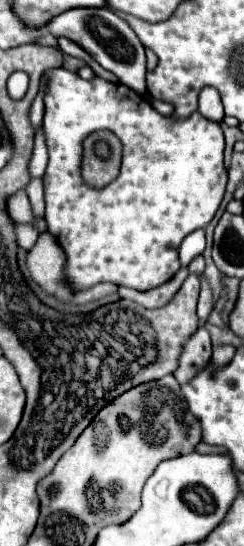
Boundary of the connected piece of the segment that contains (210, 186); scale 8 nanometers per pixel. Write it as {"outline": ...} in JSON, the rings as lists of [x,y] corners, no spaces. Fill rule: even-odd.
{"outline":[[[57,68],[45,70],[45,118],[43,132],[49,150],[49,164],[43,176],[45,186],[45,222],[47,232],[53,234],[65,250],[65,282],[71,292],[83,292],[99,282],[113,282],[135,290],[151,290],[175,276],[179,270],[177,250],[181,240],[205,228],[225,192],[227,172],[223,166],[223,130],[217,122],[193,112],[185,120],[161,116],[137,92],[99,76],[83,80],[77,74]],[[109,130],[123,142],[123,158],[119,176],[103,186],[91,188],[81,176],[83,140],[97,132]]]}

